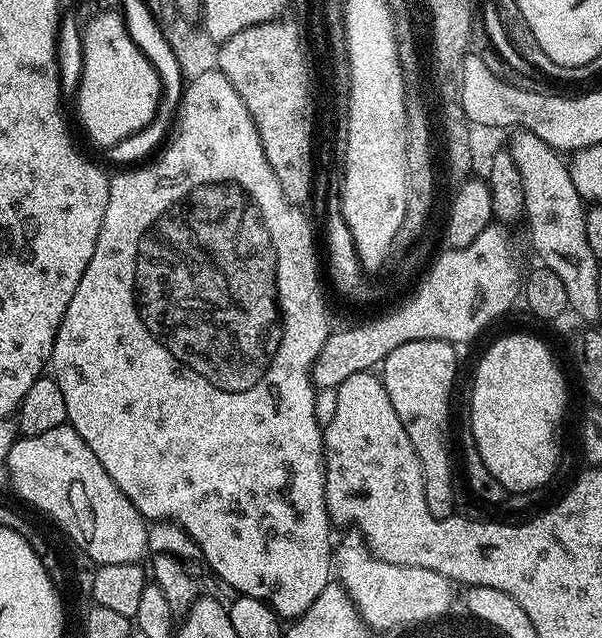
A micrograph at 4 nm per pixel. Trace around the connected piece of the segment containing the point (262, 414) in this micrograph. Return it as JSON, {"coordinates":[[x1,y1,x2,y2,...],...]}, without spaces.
{"coordinates":[[220,69,206,71,184,86,181,94,181,108,178,109,175,118,175,128,160,153,161,158,158,161,150,160,148,163,126,168,129,169,126,173,116,174,114,172,109,178,107,211,103,215,103,227,99,227,99,239,95,239,95,252,91,255,91,263,87,263,87,271,83,271,83,279,79,279,79,287,75,287,75,295,71,295,71,303,67,303,63,323,59,323,59,331,55,335,53,344,51,376,59,383,59,388,63,391,63,403,67,403,67,415,69,416,68,424,72,425,75,432,85,440,87,447,91,447,91,451,95,451,95,459,99,459,99,463,103,463,103,471,107,471,107,475,111,475,115,487,119,487,119,491,123,491,123,495,127,495,127,499,131,499,131,503,141,512,142,517,153,523,165,523,172,519,197,544,202,562,206,566,210,565,214,575,222,577,234,589,232,591,234,594,266,601,278,615,293,619,303,611,307,611,307,607,311,607,311,603,315,603,315,599,319,599,319,595,323,595,323,587,331,584,331,574,335,569,335,545,332,540,329,542,331,518,325,502,325,439,323,427,317,421,315,413,317,394,311,376,313,364,331,332,329,309,325,306,325,293,321,290,323,273,321,269,317,270,317,247,319,251,319,245,318,242,317,245,313,242,313,229,309,226,304,211,301,210,304,208,300,204,290,201,289,196,283,191,271,163,267,161,257,124,253,122,253,117,249,114,239,91,233,86,231,79,221,73]]}

